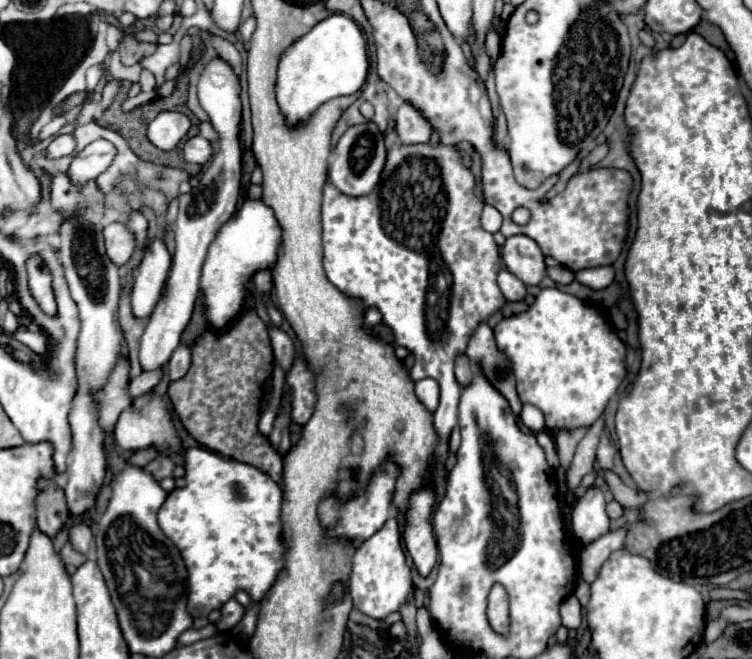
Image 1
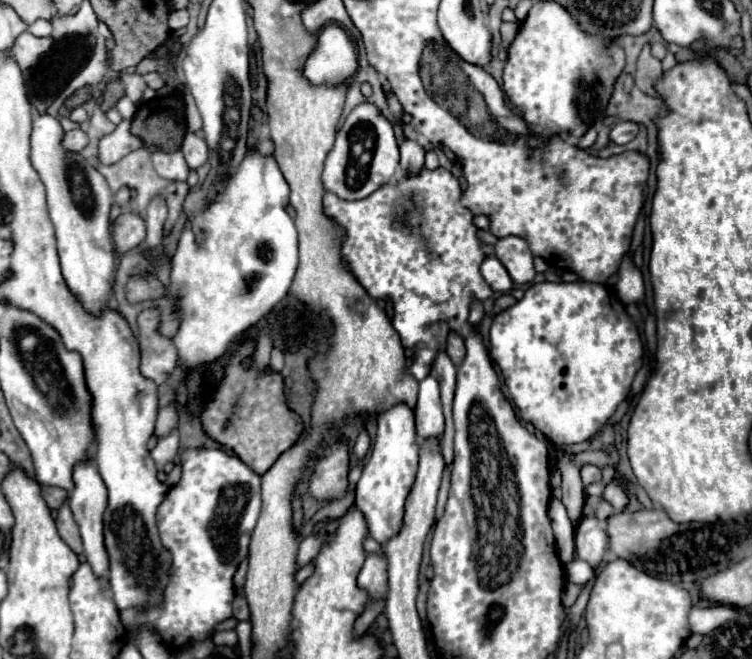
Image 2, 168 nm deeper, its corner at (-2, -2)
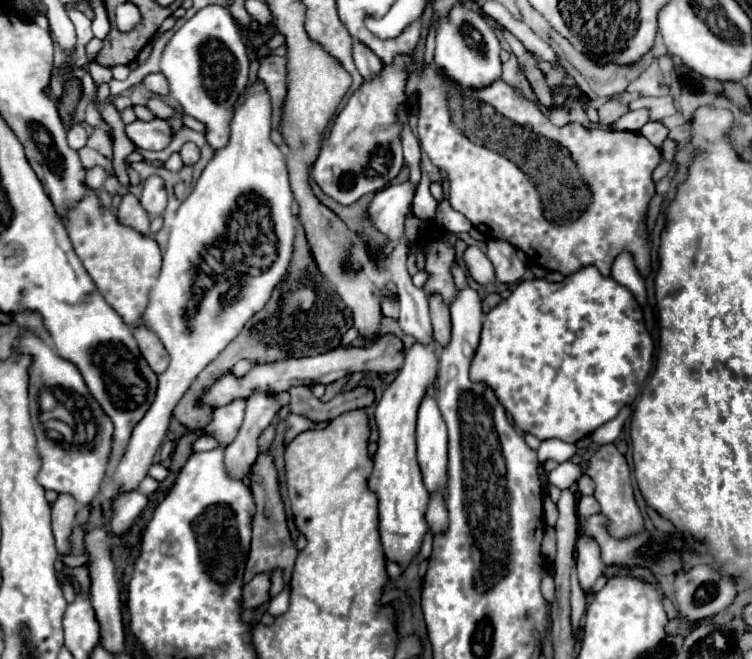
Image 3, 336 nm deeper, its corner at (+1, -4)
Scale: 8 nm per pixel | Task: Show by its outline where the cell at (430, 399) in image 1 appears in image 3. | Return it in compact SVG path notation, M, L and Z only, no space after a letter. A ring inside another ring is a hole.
M426 395L418 409L416 425L418 463L428 493L446 493L448 483L448 437L440 409L432 395Z

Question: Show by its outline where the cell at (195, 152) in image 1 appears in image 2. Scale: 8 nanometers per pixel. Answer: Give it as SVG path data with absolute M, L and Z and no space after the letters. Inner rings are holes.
M187 133L185 135L181 151L185 155L185 161L187 161L189 169L197 169L197 167L201 167L209 159L209 147L207 147L205 139L201 139L195 133Z

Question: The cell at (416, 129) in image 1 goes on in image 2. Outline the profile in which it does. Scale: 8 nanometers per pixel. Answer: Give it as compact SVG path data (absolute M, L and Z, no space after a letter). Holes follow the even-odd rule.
M405 139L401 145L401 167L403 171L419 171L425 159L425 147L415 139Z

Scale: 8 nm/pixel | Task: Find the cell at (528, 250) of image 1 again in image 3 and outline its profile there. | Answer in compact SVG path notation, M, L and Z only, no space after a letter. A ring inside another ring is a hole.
M490 239L486 255L494 265L498 281L502 281L502 283L518 283L522 279L526 267L524 267L524 263L520 261L516 249L510 243Z

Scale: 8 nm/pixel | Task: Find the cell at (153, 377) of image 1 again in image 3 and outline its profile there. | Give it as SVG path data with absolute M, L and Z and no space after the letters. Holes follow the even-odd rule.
M144 325L136 327L132 333L134 333L134 339L136 339L136 343L138 343L144 359L148 361L150 369L154 373L158 373L158 375L164 373L164 369L168 367L170 359L168 359L168 351L164 349L162 341L150 329L144 329Z

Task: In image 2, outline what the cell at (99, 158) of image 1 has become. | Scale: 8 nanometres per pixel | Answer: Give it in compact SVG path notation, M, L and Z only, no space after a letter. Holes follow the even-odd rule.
M123 119L117 129L109 135L105 135L101 141L99 141L99 153L97 153L97 161L103 163L103 165L113 165L117 163L121 157L125 157L127 153L139 149L143 143L139 137L131 135L129 131L129 121Z

